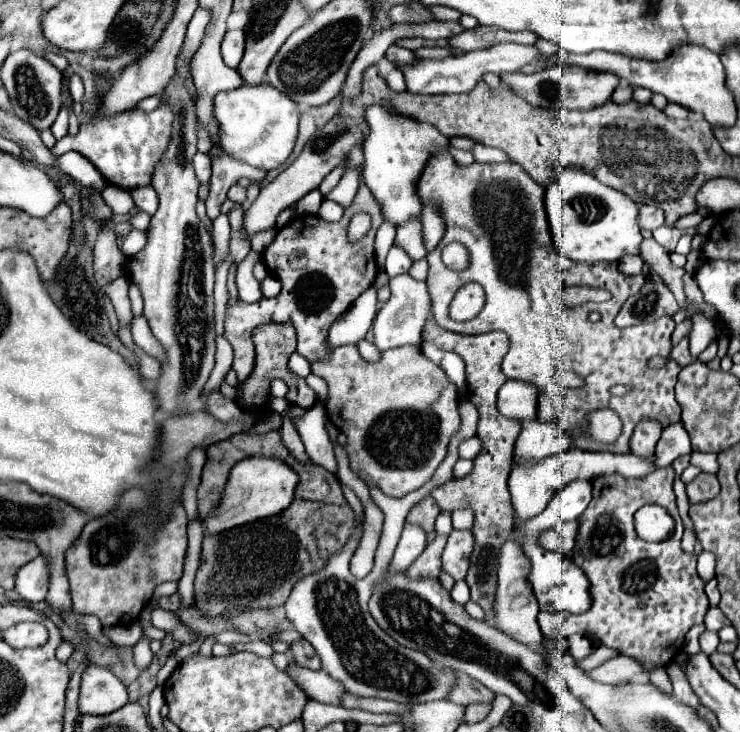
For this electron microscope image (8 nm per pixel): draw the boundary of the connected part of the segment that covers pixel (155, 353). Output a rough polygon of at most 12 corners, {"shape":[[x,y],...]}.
{"shape":[[143,316],[131,320],[135,344],[149,356],[165,358]]}

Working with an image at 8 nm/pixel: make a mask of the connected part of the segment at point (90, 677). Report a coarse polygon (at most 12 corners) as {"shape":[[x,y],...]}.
{"shape":[[87,660],[79,712],[109,714],[127,704],[125,684]]}

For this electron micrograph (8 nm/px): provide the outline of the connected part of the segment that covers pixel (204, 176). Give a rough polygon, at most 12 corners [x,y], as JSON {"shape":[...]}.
{"shape":[[197,152],[193,158],[199,182],[211,178],[209,154]]}

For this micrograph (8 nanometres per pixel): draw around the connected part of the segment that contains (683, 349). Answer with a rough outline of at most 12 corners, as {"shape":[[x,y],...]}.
{"shape":[[689,335],[673,346],[671,358],[681,366],[693,360],[689,351]]}

